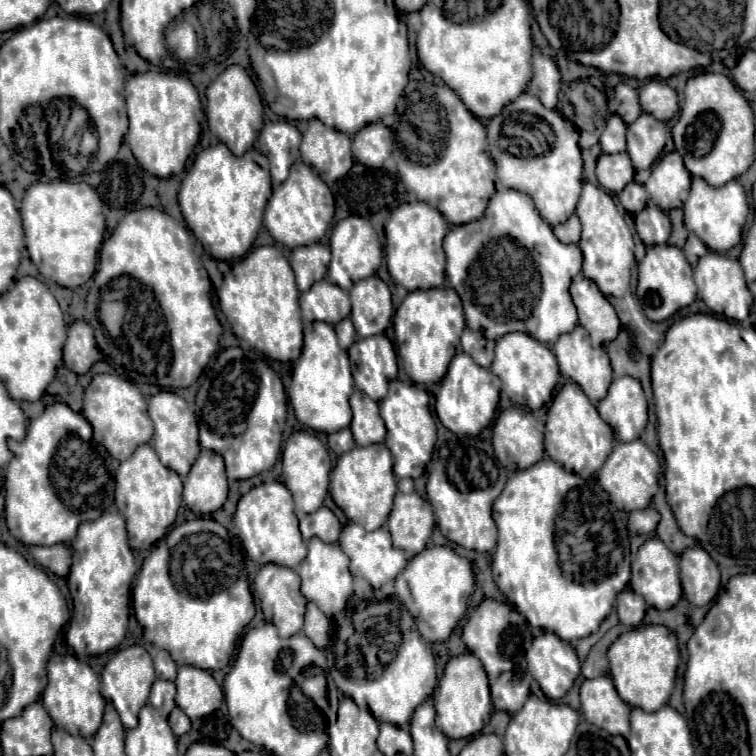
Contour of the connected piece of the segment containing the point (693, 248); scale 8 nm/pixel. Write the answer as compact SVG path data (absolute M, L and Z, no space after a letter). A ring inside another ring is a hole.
M689 234L687 242L685 242L685 246L683 246L683 252L685 252L685 256L687 256L689 264L691 264L691 266L695 266L695 264L697 264L697 260L699 260L701 256L705 256L709 250L707 250L707 246L699 240L699 236Z

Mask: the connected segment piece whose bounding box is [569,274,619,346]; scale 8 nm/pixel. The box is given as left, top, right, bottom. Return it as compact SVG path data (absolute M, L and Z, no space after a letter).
M579 274L571 282L569 292L579 312L579 324L587 328L591 342L595 346L601 346L615 340L619 334L619 318L609 300L599 292L597 284Z

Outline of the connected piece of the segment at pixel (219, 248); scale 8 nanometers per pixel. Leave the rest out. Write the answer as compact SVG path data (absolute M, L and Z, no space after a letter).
M225 144L209 146L195 156L191 170L185 174L179 190L179 206L185 216L187 226L193 230L195 238L201 242L203 248L217 260L233 260L241 258L253 244L259 226L263 222L263 208L272 193L269 180L269 165L263 154L256 150L249 150L243 156L235 156Z

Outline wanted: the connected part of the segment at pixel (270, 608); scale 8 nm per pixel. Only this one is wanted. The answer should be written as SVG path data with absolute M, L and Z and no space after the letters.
M265 564L265 566L257 572L257 576L255 576L255 580L253 580L253 586L255 586L255 594L257 594L259 600L261 600L261 608L263 608L265 618L269 618L269 622L273 622L273 624L277 626L279 636L289 638L289 636L301 632L307 600L305 600L303 594L301 594L299 574L297 574L295 570L283 568L283 566L275 566L275 564Z

